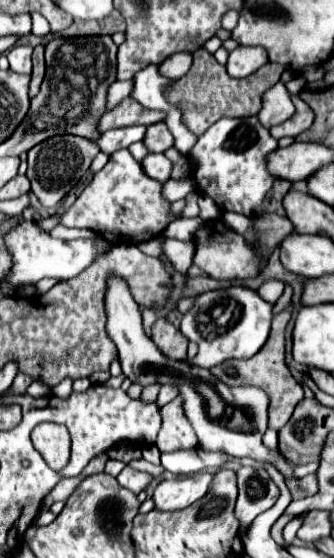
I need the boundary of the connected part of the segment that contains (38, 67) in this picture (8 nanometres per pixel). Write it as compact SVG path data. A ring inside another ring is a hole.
M37 45L33 51L33 75L29 85L29 97L35 97L39 93L39 85L45 77L45 61L43 61L43 45Z

